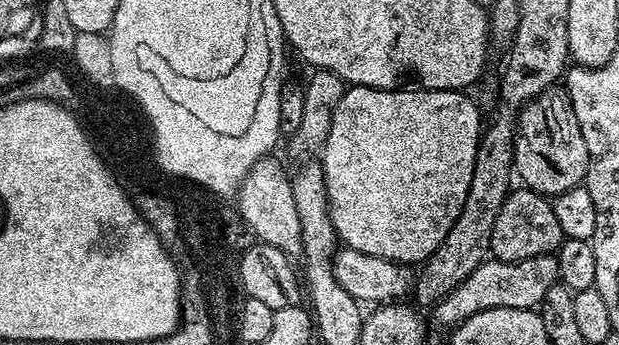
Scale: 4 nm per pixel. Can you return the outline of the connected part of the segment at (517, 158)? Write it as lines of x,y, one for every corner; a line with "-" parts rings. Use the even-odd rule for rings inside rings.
564,88
544,89
517,114
517,131
513,138
513,167
519,181
521,177
522,186
534,189
542,195
566,193
584,182
589,171
589,152
583,139
583,131
579,131
579,119
575,119
575,111

